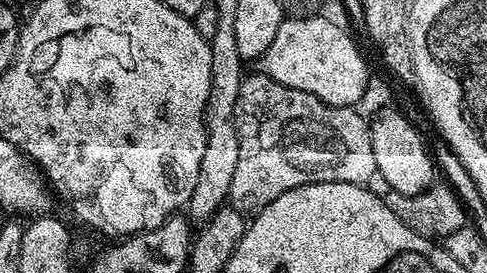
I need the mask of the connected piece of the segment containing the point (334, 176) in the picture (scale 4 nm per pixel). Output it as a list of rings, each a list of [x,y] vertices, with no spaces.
[[[261,71],[243,76],[240,95],[236,99],[236,131],[240,139],[240,160],[236,162],[236,175],[228,198],[229,208],[244,215],[259,213],[272,199],[280,199],[284,191],[299,189],[316,183],[352,183],[365,186],[375,180],[378,168],[376,155],[372,155],[370,121],[358,114],[354,107],[326,105],[316,95],[284,87],[276,79]]]

